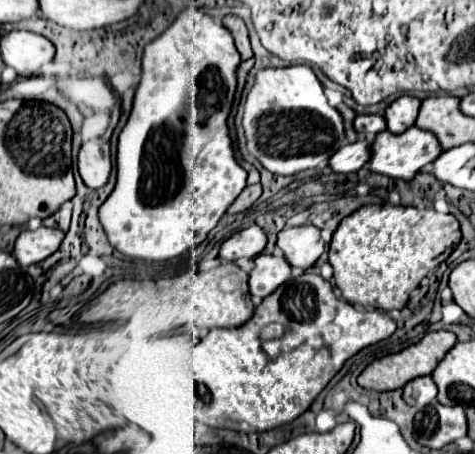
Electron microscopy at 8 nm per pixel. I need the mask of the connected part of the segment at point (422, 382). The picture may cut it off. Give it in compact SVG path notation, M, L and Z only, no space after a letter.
M431 375L417 377L403 387L403 399L413 407L425 407L437 397L437 385Z

